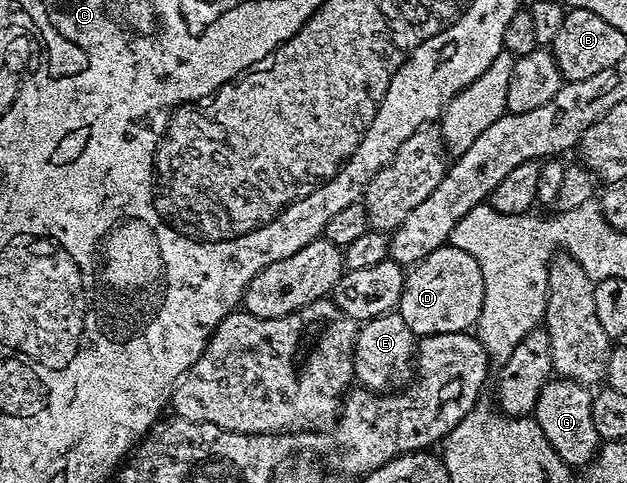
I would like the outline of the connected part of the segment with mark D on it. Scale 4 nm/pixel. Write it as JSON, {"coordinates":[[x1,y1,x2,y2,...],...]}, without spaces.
{"coordinates":[[443,246,432,250,432,254,425,256,423,260,418,261,406,272,406,281,404,282,404,290,400,294,400,302,396,309,404,318,404,322,408,322,408,330,414,332,415,337,431,336,432,334,448,334,449,332,465,332,473,329,480,318,480,310,484,306,484,274,480,274,480,266,476,262,476,258,472,258,472,254,464,254,464,250,453,246]]}

